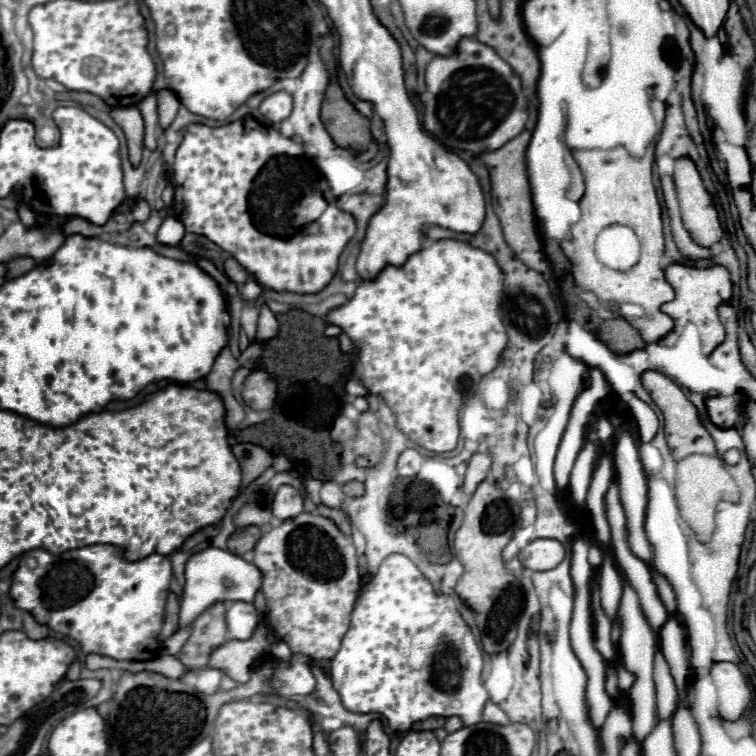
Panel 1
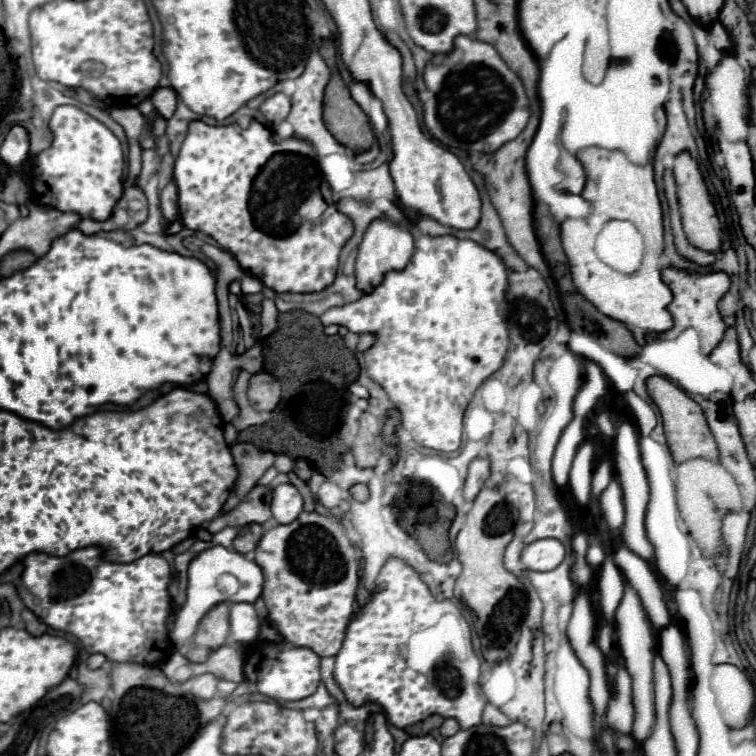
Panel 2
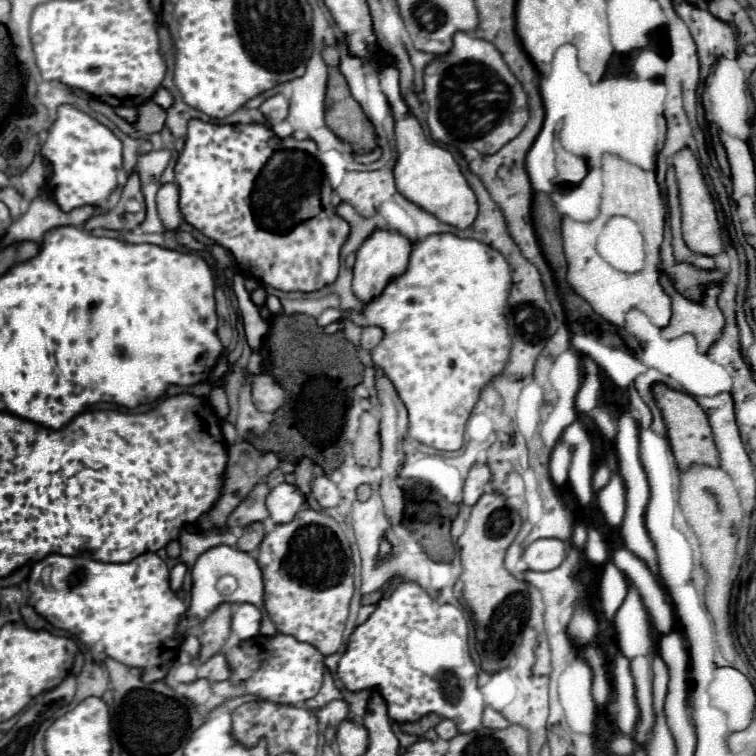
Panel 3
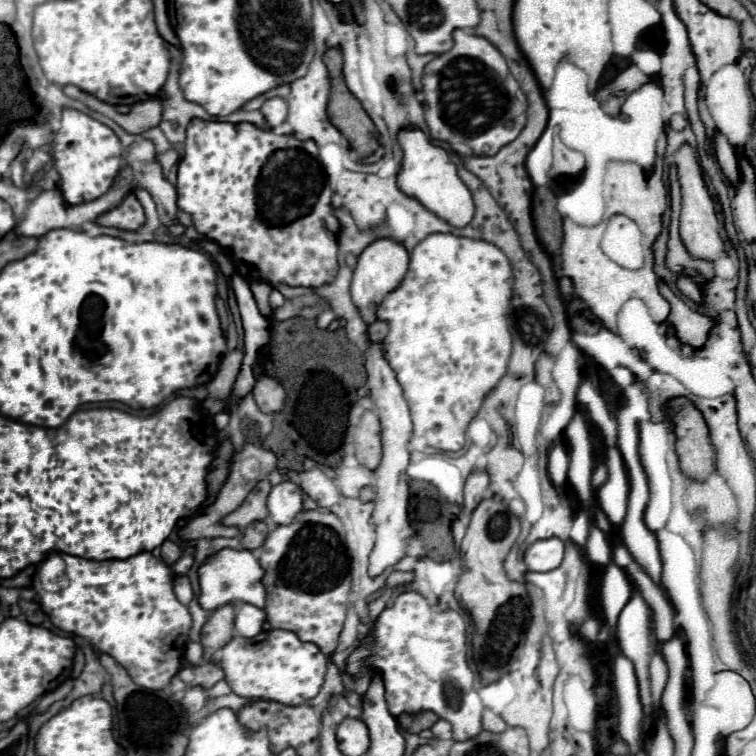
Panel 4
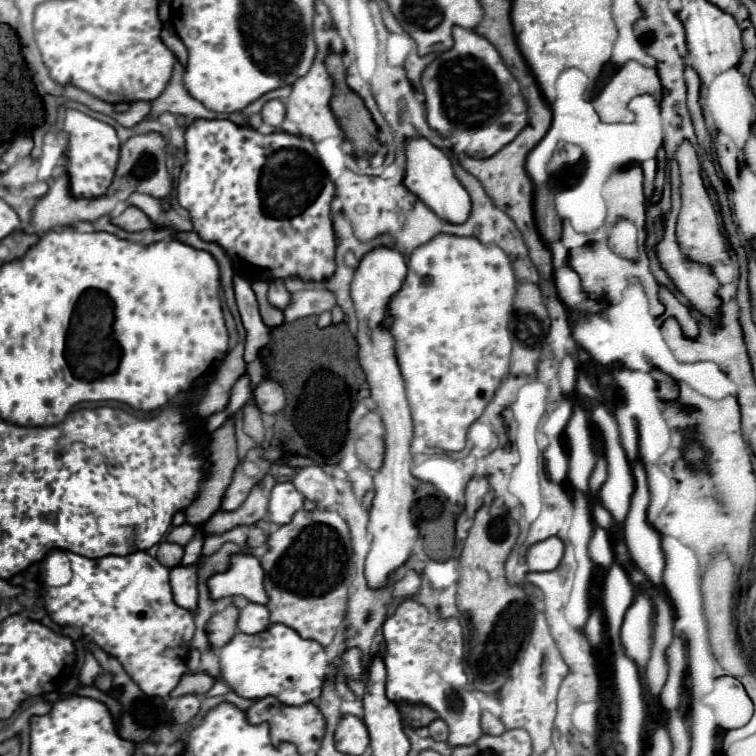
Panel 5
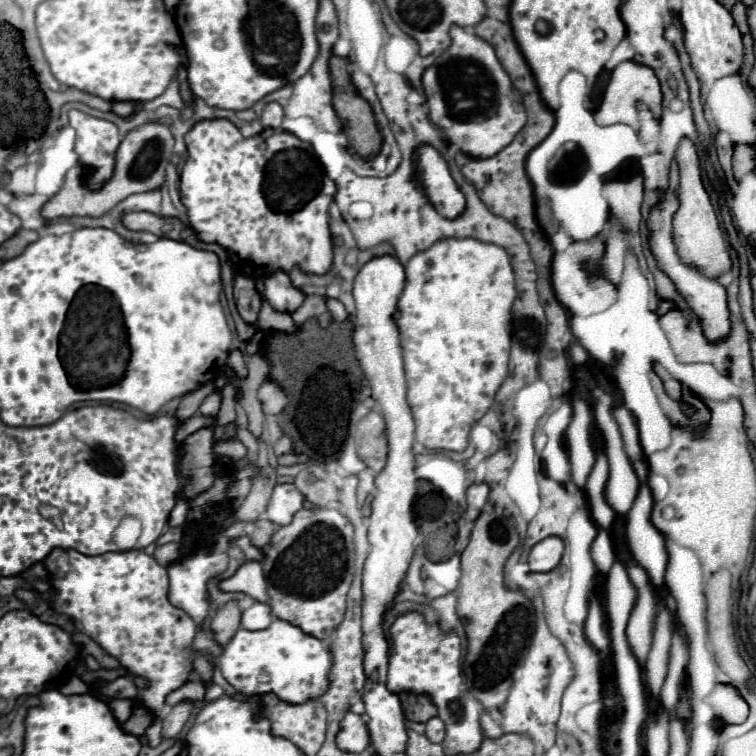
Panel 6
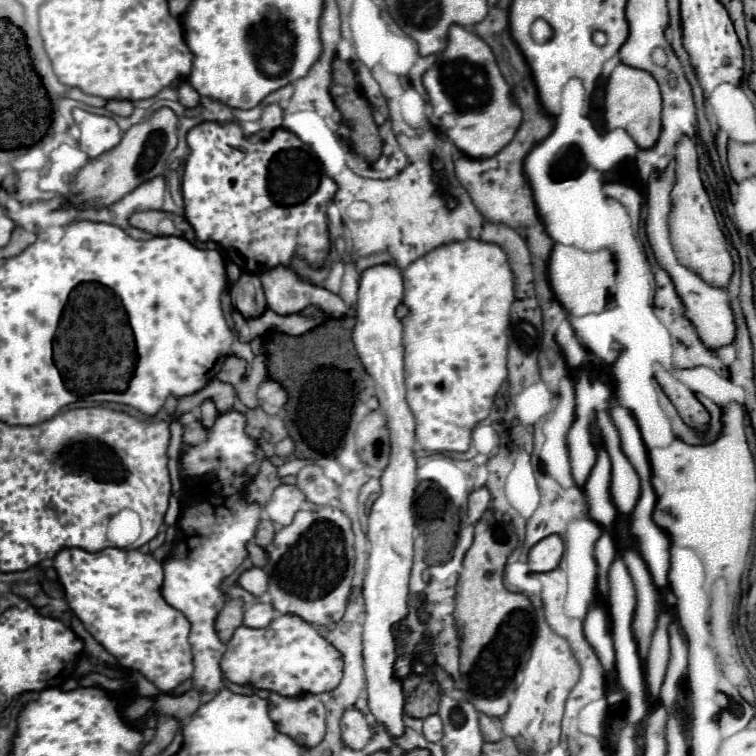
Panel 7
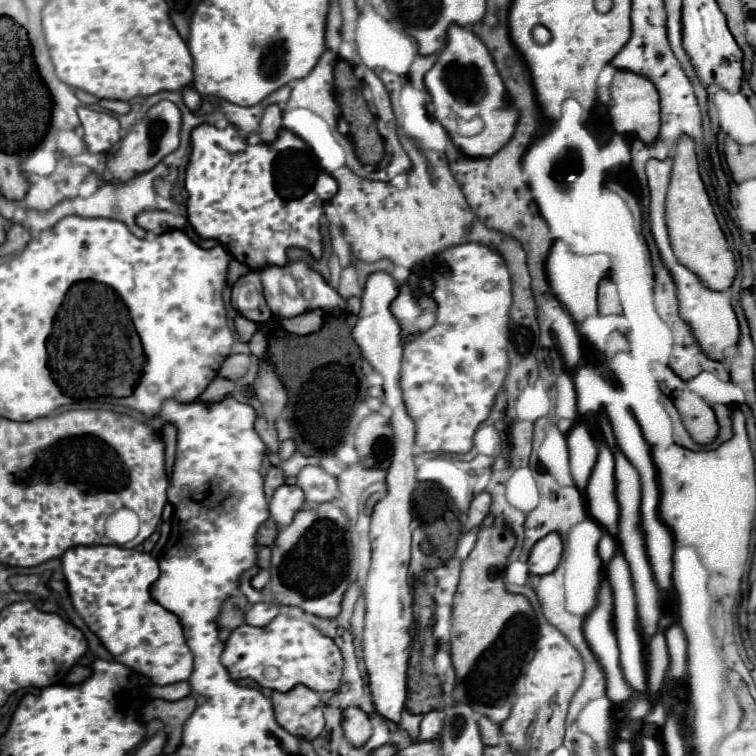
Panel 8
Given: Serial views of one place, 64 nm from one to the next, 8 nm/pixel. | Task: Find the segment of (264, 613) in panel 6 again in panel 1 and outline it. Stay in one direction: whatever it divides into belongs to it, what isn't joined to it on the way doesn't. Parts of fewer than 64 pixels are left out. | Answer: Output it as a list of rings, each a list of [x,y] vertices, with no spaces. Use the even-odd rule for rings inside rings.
[[[230,602],[226,610],[226,622],[230,638],[248,640],[258,626],[258,614],[254,604],[248,602]]]

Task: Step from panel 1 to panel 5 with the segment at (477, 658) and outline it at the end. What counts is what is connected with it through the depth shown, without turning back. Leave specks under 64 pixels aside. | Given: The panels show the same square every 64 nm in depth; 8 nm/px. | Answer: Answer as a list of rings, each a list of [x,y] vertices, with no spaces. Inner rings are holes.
[[[406,600],[384,624],[386,654],[384,664],[388,670],[386,694],[392,702],[420,702],[438,712],[448,724],[450,748],[460,744],[474,744],[482,736],[480,728],[480,704],[468,690],[466,672],[462,666],[464,638],[462,626],[456,618],[442,618],[440,614],[428,612],[416,600]]]

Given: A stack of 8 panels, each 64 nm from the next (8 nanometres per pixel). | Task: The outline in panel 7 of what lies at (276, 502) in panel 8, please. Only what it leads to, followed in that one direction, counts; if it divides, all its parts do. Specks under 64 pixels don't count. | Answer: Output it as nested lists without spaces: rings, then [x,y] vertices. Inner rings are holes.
[[[278,486],[270,498],[270,502],[264,506],[266,516],[280,524],[280,526],[288,526],[294,518],[294,514],[304,506],[306,496],[296,488],[296,486]]]

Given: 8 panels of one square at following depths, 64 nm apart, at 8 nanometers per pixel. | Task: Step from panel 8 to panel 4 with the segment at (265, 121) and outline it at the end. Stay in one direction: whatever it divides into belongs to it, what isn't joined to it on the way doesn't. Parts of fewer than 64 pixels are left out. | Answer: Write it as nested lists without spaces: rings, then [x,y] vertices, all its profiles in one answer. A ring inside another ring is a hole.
[[[270,98],[270,100],[264,102],[264,106],[260,108],[260,112],[264,114],[266,122],[274,128],[274,126],[278,126],[278,124],[282,124],[286,120],[288,106],[286,106],[284,98]]]

